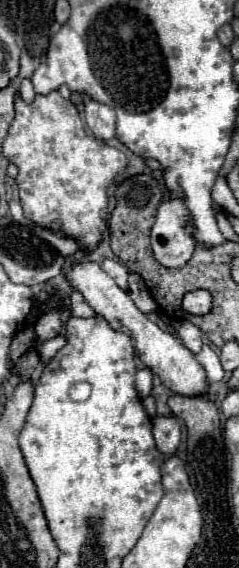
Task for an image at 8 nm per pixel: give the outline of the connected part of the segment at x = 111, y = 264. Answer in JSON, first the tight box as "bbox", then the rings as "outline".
{"bbox":[102,259,129,289],"outline":[[[104,259],[104,261],[102,261],[102,271],[104,271],[104,273],[108,273],[108,275],[115,280],[121,289],[127,289],[129,270],[126,269],[120,261],[114,261],[114,259]]]}

